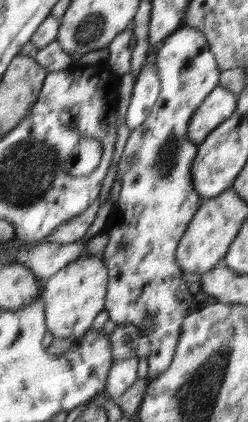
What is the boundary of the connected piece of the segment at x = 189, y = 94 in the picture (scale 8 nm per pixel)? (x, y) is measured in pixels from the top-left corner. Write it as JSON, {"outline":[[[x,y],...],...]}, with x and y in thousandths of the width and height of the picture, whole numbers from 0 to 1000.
{"outline":[[[730,62],[641,109],[629,126],[629,164],[645,180],[645,227],[597,284],[565,301],[536,306],[512,329],[504,358],[480,377],[464,424],[488,429],[488,453],[472,486],[444,505],[444,524],[427,538],[440,559],[415,616],[440,635],[435,709],[423,732],[440,761],[472,773],[536,768],[577,794],[577,780],[601,791],[609,808],[597,853],[593,898],[625,898],[645,884],[677,879],[694,865],[726,808],[730,773],[770,739],[794,732],[790,699],[770,697],[754,675],[730,666],[730,637],[706,618],[706,590],[722,566],[738,562],[758,531],[794,505],[802,488],[827,476],[786,450],[774,393],[802,367],[806,346],[754,325],[754,301],[794,263],[794,254],[835,235],[835,225],[883,201],[875,142],[847,118],[835,90],[810,69]]]}

